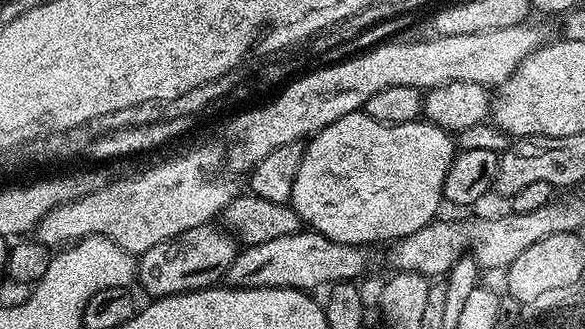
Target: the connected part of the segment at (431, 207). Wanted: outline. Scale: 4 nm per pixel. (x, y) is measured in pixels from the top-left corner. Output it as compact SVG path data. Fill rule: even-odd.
M365 111L350 113L337 119L337 123L329 123L306 142L289 204L304 226L342 245L371 247L374 241L394 243L436 220L435 212L444 204L445 175L456 152L452 134L426 119L386 125Z

